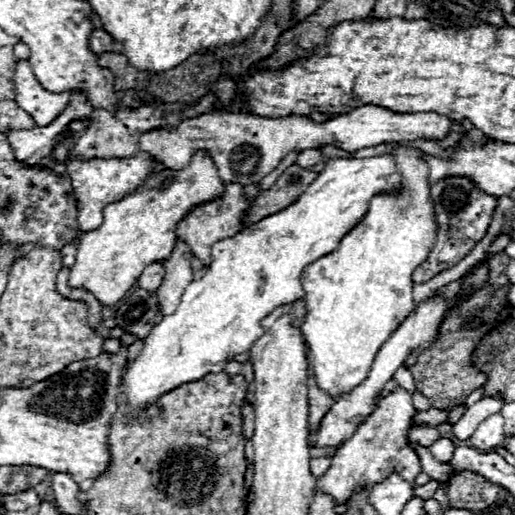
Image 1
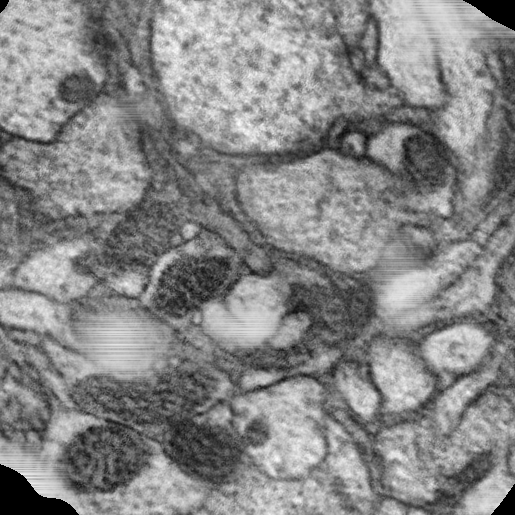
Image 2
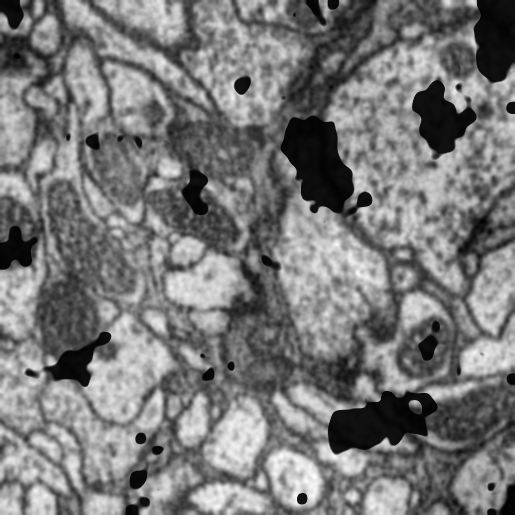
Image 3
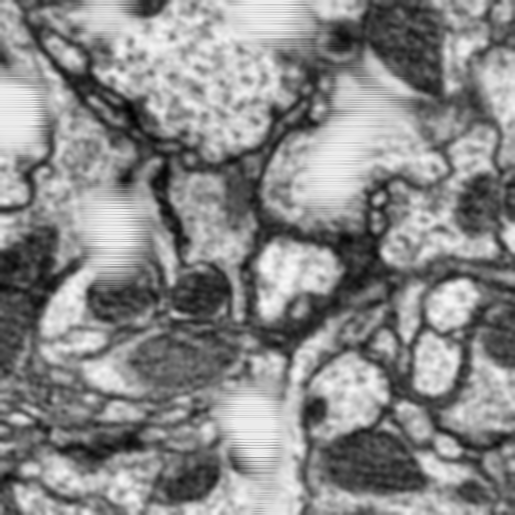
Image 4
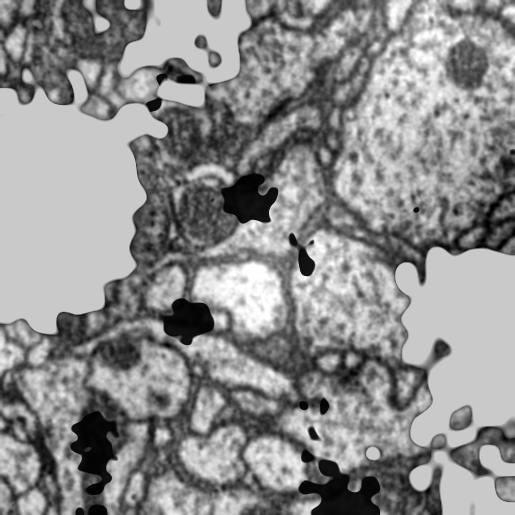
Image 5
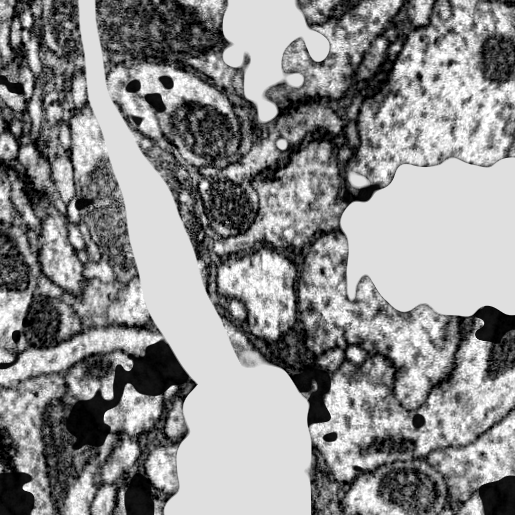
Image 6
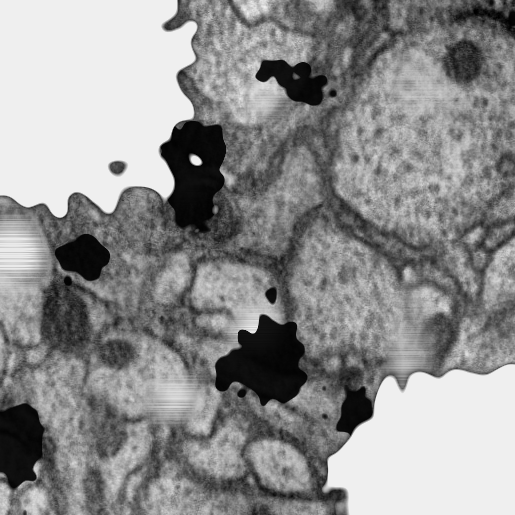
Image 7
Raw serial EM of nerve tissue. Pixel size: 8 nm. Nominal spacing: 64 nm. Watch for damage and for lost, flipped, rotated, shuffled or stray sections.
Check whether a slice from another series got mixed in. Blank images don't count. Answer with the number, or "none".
1

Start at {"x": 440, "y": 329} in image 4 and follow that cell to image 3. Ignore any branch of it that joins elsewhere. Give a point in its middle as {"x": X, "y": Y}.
{"x": 297, "y": 484}

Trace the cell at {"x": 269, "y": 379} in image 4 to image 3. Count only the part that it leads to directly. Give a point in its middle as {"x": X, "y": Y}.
{"x": 188, "y": 251}

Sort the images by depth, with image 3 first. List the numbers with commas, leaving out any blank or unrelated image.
3, 2, 7, 5, 6, 4

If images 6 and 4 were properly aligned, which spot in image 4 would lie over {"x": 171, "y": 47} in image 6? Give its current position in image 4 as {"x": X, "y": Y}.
{"x": 31, "y": 288}

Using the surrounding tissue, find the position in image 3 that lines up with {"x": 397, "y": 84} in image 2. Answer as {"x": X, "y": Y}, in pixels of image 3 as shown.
{"x": 479, "y": 281}

